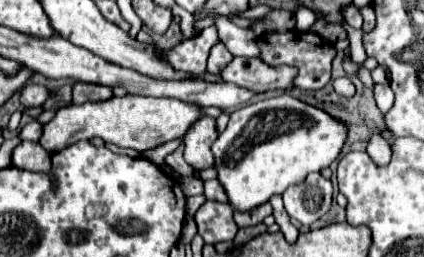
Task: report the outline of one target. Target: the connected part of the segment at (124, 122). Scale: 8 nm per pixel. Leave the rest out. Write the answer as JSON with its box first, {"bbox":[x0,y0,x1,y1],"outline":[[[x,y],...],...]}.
{"bbox":[38,95,202,153],"outline":[[[140,95],[112,97],[100,103],[60,107],[54,119],[42,125],[42,135],[38,143],[50,153],[58,153],[80,139],[100,137],[106,143],[114,143],[118,147],[128,147],[142,153],[170,139],[184,137],[190,123],[194,123],[198,117],[202,117],[198,105],[176,101],[176,99],[164,99],[164,97],[158,99],[158,97],[140,97]]]}

